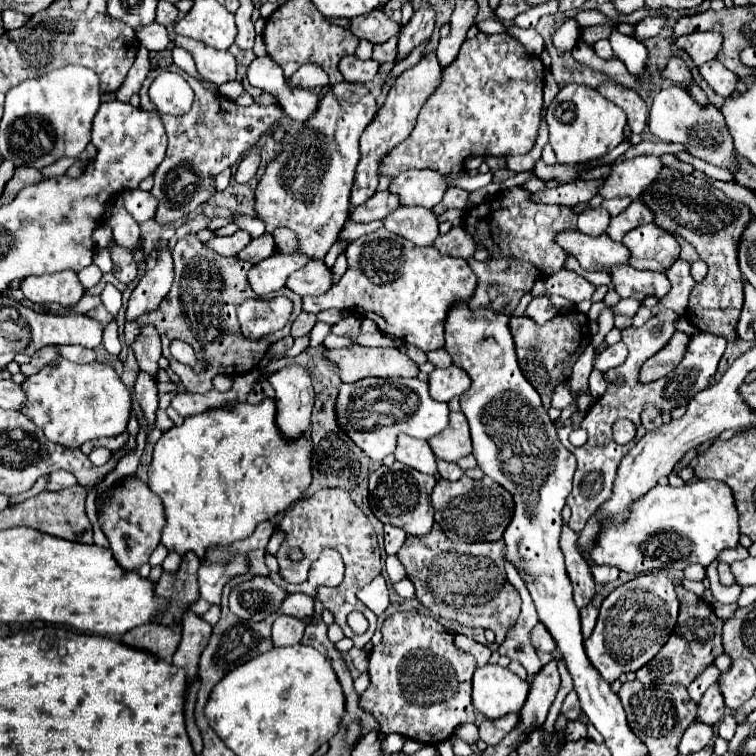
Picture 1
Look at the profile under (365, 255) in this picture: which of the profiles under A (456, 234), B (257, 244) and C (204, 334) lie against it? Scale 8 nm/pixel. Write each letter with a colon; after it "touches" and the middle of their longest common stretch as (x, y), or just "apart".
A: touches (448, 254)
B: apart
C: touches (301, 304)

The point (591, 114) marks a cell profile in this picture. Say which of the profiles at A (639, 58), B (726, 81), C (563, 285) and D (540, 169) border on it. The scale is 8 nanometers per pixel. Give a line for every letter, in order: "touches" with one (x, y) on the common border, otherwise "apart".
A: apart
B: apart
C: apart
D: touches (565, 164)

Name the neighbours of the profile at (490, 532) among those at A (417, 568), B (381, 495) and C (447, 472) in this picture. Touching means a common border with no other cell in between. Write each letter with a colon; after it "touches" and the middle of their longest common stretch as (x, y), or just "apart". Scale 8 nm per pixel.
A: touches (482, 541)
B: touches (429, 500)
C: touches (448, 479)

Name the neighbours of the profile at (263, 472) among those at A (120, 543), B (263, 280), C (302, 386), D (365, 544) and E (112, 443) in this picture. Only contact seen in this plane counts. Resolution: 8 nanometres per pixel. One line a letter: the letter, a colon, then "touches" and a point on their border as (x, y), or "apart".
A: touches (161, 507)
B: apart
C: touches (278, 428)
D: touches (290, 505)
E: apart

